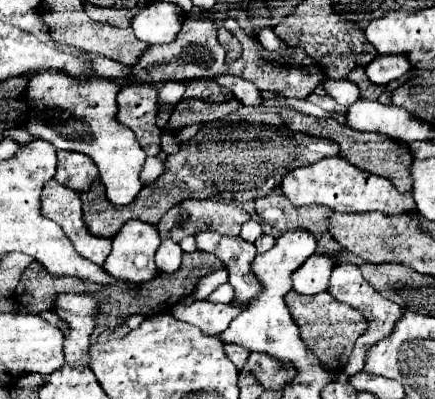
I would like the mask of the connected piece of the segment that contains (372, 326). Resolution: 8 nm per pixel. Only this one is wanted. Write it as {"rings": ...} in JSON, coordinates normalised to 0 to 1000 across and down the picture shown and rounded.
{"rings":[[[775,659],[775,664],[766,669],[766,684],[761,684],[761,704],[756,704],[756,724],[752,724],[752,729],[756,729],[775,754],[784,754],[784,759],[793,759],[793,764],[830,779],[830,784],[839,789],[844,810],[848,810],[839,840],[830,840],[830,845],[821,850],[821,860],[816,860],[816,870],[811,870],[811,885],[802,890],[802,900],[798,900],[798,910],[793,910],[793,920],[789,920],[789,935],[816,940],[816,935],[825,935],[825,930],[834,925],[839,870],[844,870],[844,865],[857,865],[862,855],[871,855],[871,850],[880,850],[880,845],[890,845],[890,840],[899,835],[899,825],[903,825],[903,810],[926,789],[926,774],[913,769],[913,759],[890,754],[885,744],[876,744],[876,739],[834,699],[830,674],[821,674],[821,664],[811,664],[811,659]]]}

